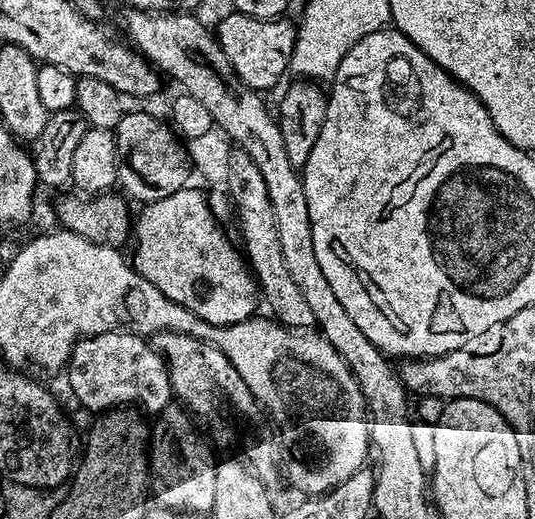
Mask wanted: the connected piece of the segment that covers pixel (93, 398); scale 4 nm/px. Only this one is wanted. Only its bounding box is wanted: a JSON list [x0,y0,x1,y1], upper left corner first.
[66,330,173,416]

